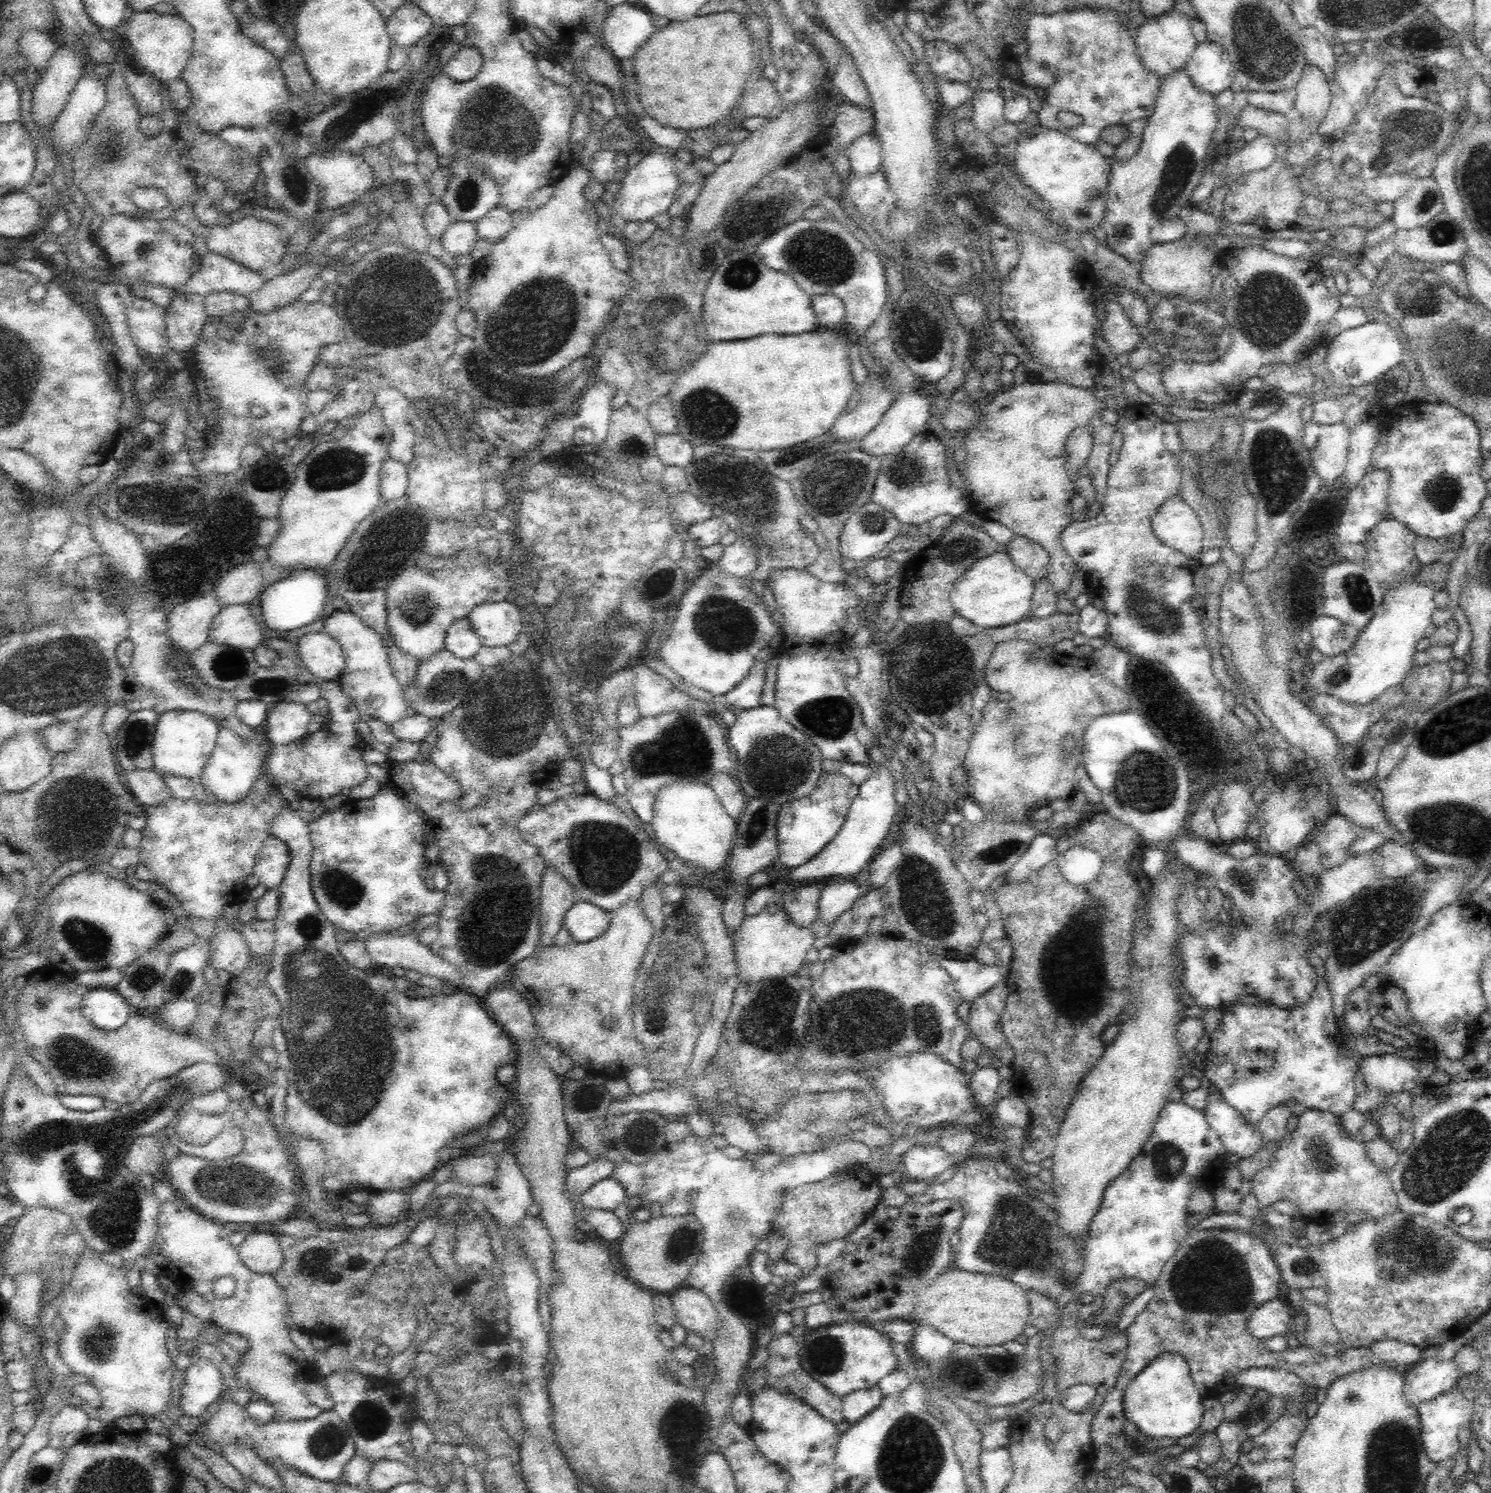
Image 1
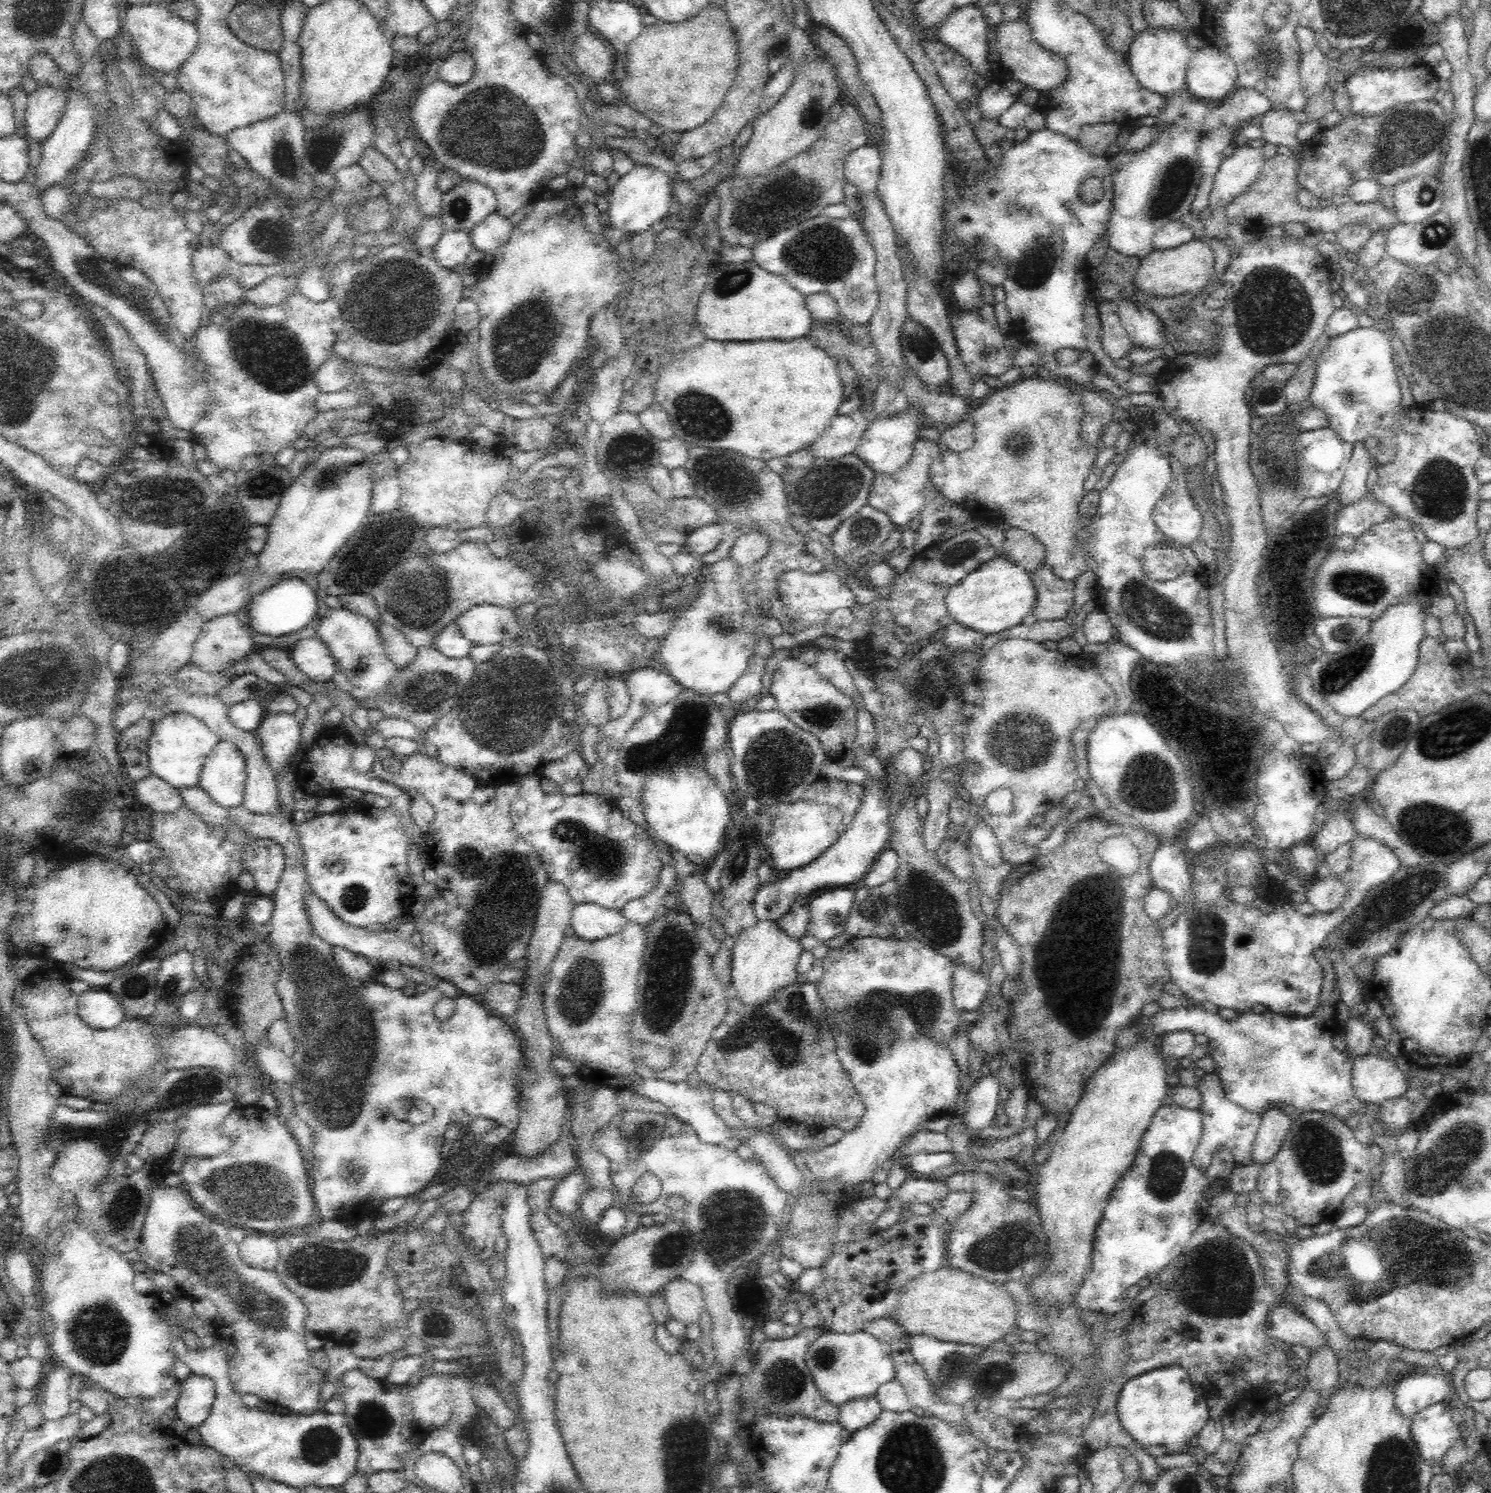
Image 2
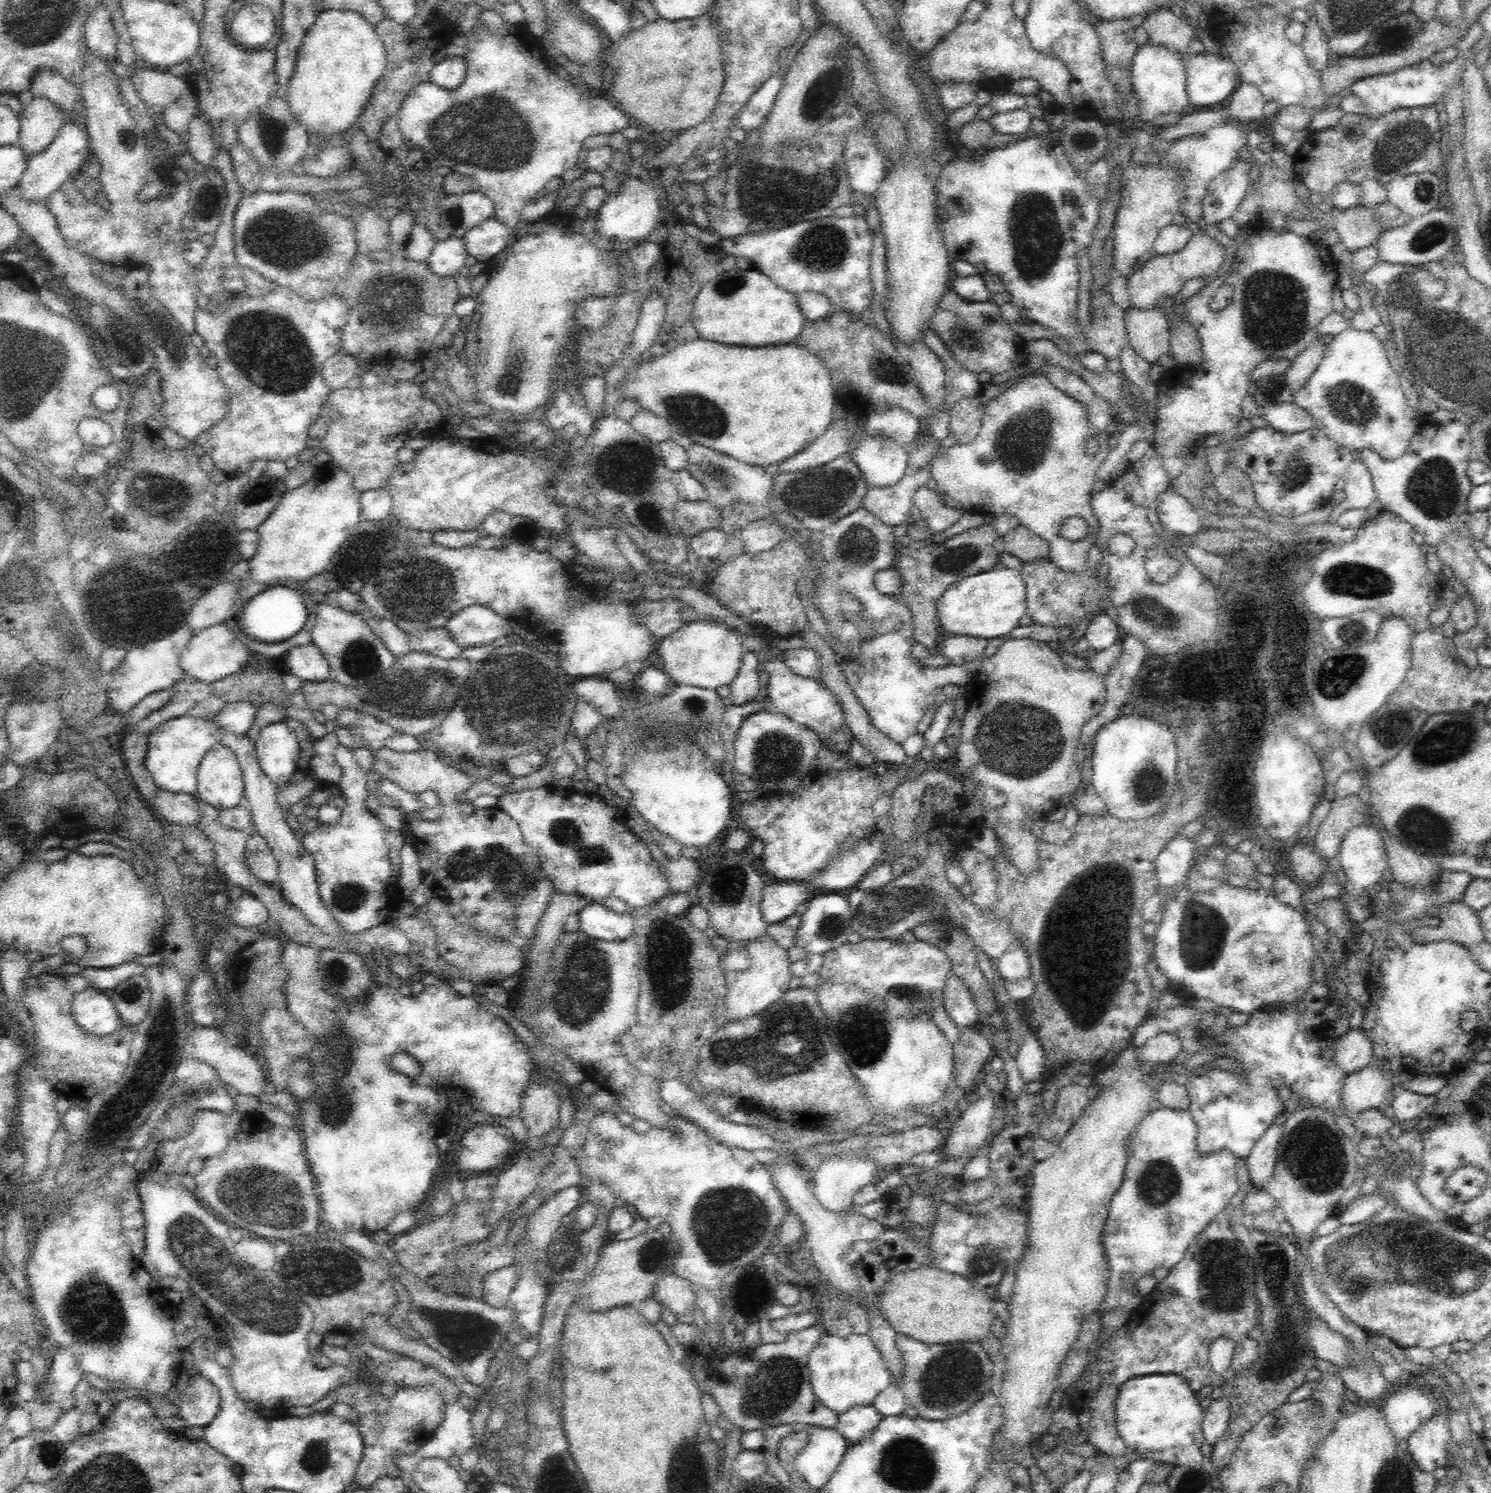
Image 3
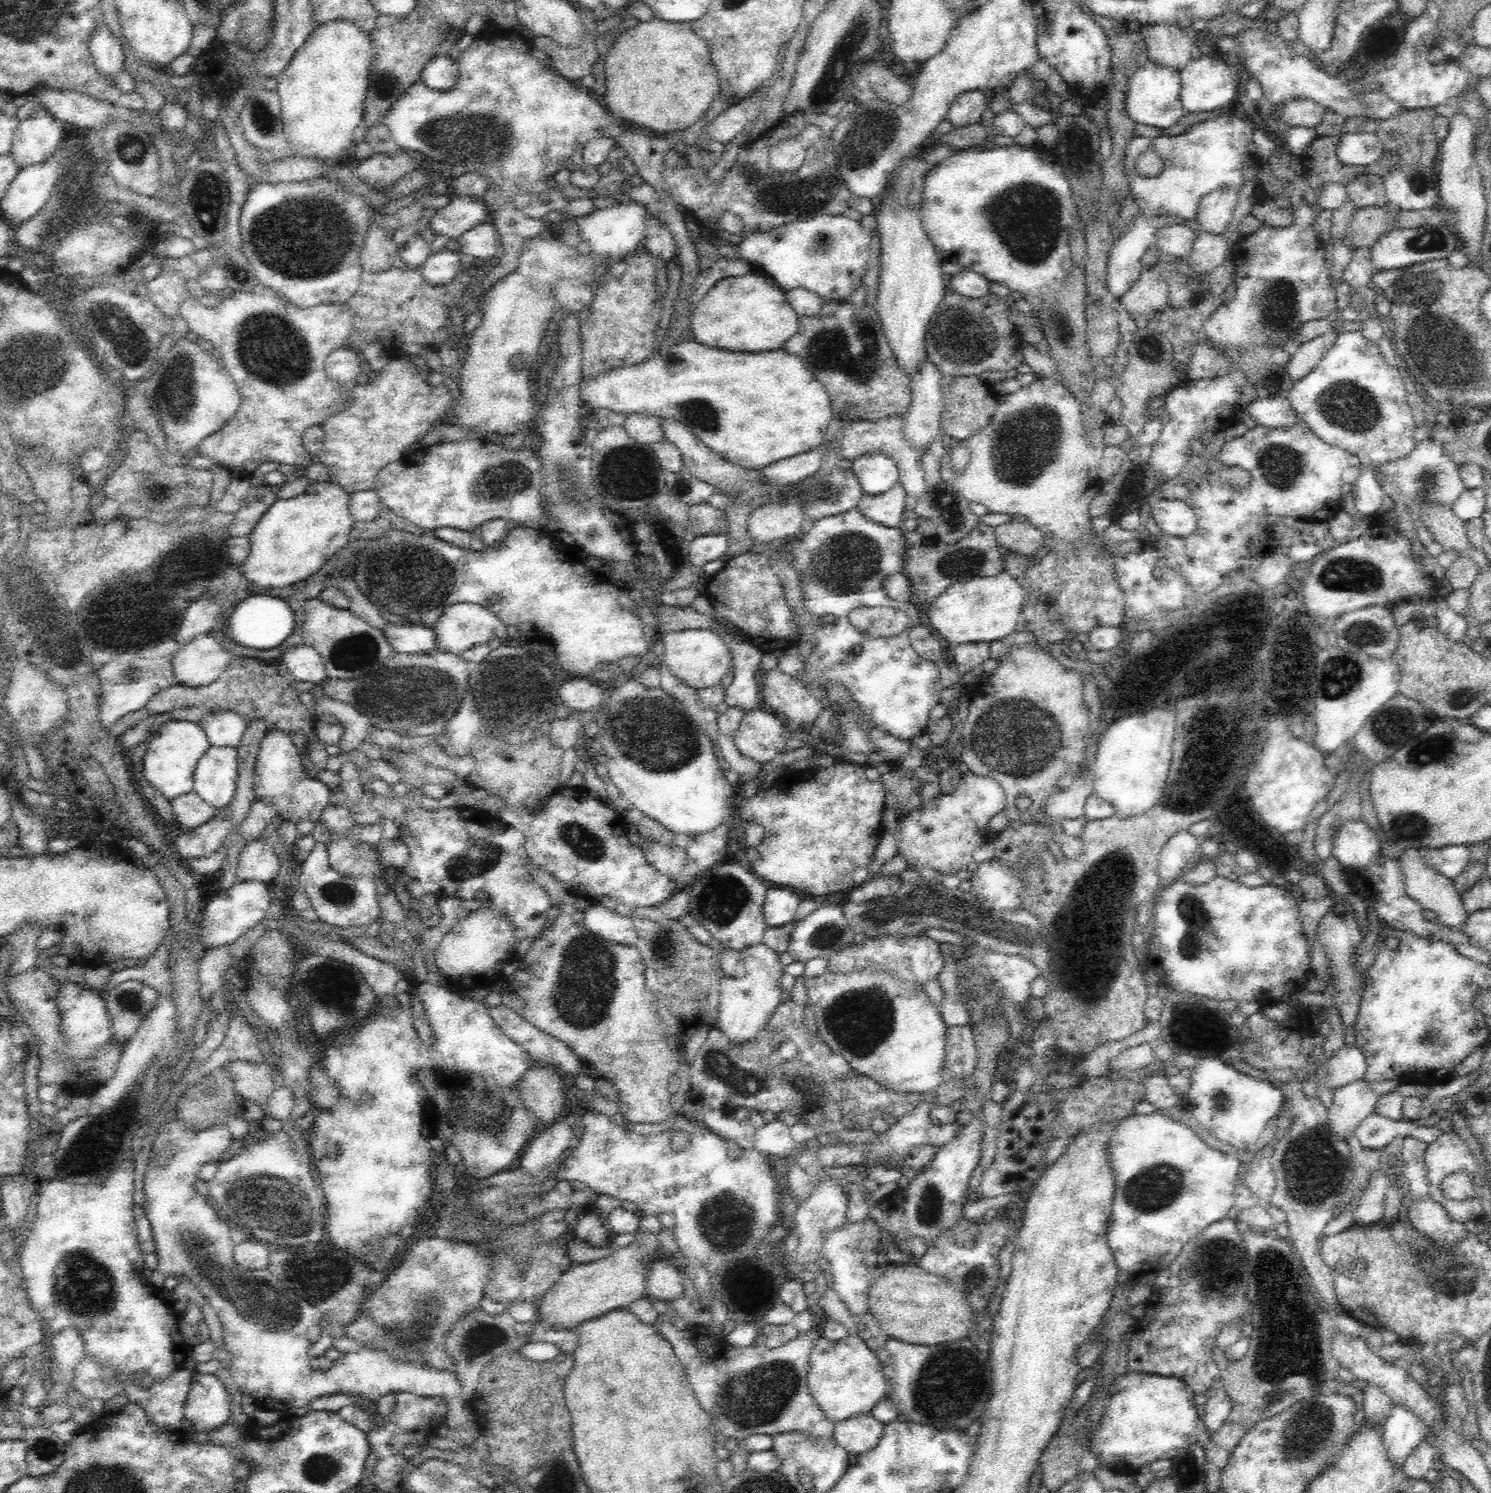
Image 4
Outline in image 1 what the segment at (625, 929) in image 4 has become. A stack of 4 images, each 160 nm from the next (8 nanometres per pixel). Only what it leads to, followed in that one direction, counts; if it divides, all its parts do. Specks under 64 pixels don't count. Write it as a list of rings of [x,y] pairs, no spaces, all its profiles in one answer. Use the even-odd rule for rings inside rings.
[[[578,901],[564,919],[564,928],[576,942],[589,942],[606,933],[614,911],[606,911],[593,903]]]

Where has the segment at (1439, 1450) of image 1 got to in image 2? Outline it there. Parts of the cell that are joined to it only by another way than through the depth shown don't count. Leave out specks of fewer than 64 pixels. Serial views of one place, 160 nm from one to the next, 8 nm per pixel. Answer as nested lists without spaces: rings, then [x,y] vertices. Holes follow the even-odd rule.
[[[1442,1401],[1416,1412],[1410,1419],[1410,1433],[1424,1461],[1440,1464],[1444,1454],[1456,1438],[1460,1438],[1462,1425],[1456,1406]]]

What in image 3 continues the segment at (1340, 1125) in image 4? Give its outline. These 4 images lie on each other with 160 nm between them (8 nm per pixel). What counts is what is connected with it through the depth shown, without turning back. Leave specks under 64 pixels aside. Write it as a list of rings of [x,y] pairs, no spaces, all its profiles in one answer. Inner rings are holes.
[[[1368,1066],[1346,1075],[1342,1090],[1342,1110],[1350,1116],[1363,1110],[1378,1109],[1384,1102],[1392,1081],[1386,1070]]]

